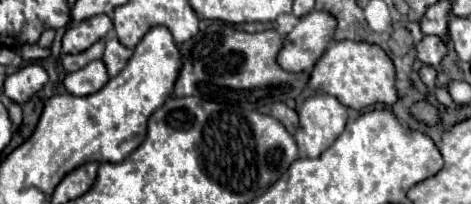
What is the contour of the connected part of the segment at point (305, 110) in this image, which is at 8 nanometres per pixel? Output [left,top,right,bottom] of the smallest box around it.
[294,95,346,159]

